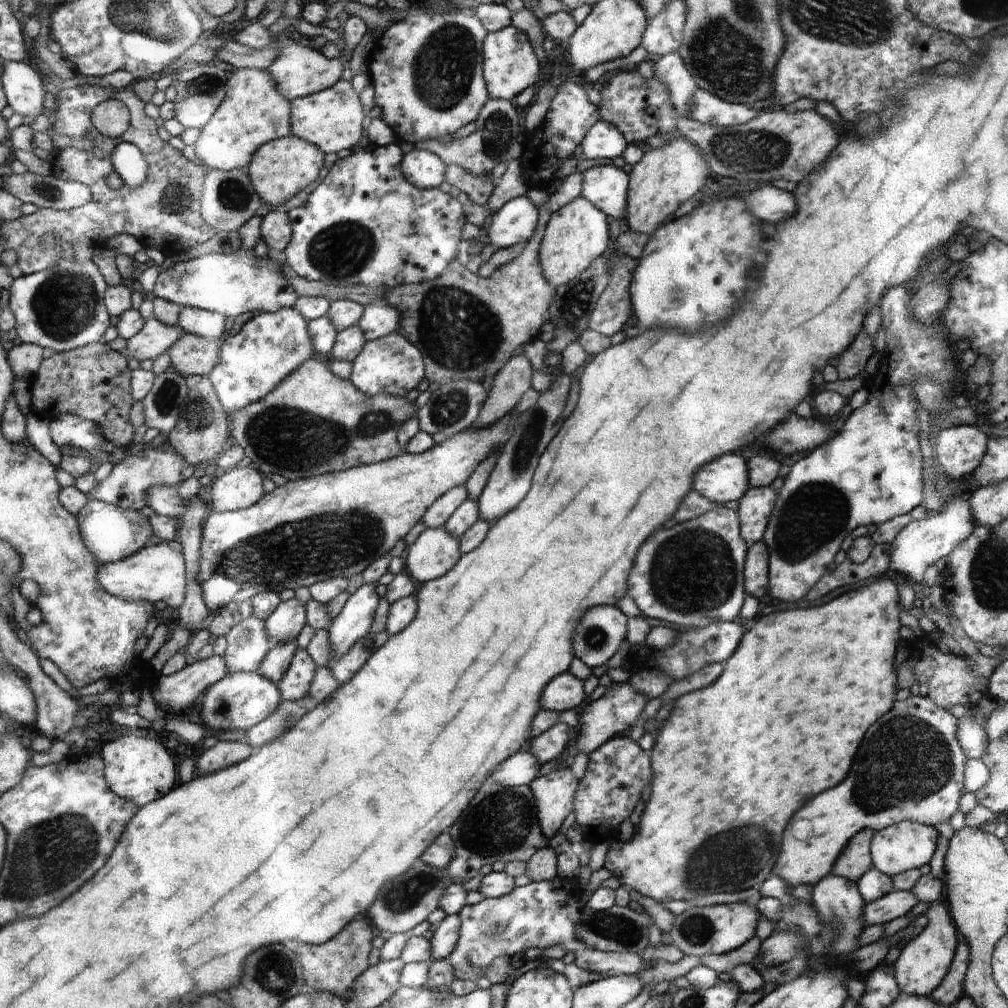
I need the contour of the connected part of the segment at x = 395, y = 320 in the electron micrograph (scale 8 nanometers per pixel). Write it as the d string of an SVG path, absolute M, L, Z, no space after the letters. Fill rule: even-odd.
M382 300L364 305L364 313L359 326L364 330L366 341L374 341L391 333L397 333L400 324L399 316L394 306Z

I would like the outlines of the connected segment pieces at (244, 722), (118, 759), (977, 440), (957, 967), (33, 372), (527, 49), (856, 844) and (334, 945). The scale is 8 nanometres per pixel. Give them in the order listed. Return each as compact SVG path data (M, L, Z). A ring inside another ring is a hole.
M229 670L226 676L212 684L205 694L202 720L212 730L248 730L262 723L262 720L268 719L282 702L276 684L272 684L258 672L244 670Z
M122 736L119 740L108 742L103 745L99 751L102 759L105 761L105 780L108 787L118 797L125 800L133 801L137 807L145 806L156 800L162 799L165 795L169 795L176 784L176 766L172 756L168 754L168 750L150 738L136 738L136 736Z
M976 425L950 426L936 436L935 462L939 473L950 478L971 476L986 454L986 436Z
M961 936L952 960L952 965L942 983L934 990L930 998L933 1002L953 1007L955 1003L964 995L963 982L970 964L970 946Z
M23 343L16 347L10 347L9 360L18 378L36 378L45 360L44 348L33 343Z
M506 26L497 32L488 33L484 43L484 54L485 80L486 85L489 86L489 98L510 101L510 98L518 96L528 86L534 86L536 80L540 78L538 58L534 56L534 50L532 50L532 44L528 42L526 32L514 26Z
M864 830L854 836L854 840L850 840L850 848L846 848L846 852L842 852L842 860L837 860L830 874L832 876L842 876L850 882L857 883L863 875L871 867L872 862L872 841L873 830Z
M358 918L350 922L346 932L344 930L324 944L304 944L300 942L296 952L302 956L301 965L304 966L305 984L312 987L316 992L332 992L343 997L345 992L355 986L358 976L362 976L368 970L368 954L370 954L370 924L364 918Z

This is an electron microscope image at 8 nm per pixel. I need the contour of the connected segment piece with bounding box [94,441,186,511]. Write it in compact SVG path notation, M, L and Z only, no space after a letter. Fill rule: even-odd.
M167 441L162 442L160 446L146 446L136 455L127 456L114 465L108 477L99 483L98 490L94 490L94 499L124 509L140 511L148 506L150 492L154 488L158 486L178 488L180 486L180 480L184 478L182 476L184 466L186 466L184 458Z

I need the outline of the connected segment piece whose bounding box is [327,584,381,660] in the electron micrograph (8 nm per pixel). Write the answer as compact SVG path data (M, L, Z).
M362 584L346 600L338 617L333 618L332 626L327 632L335 660L348 654L358 640L364 639L372 631L378 602L381 602L374 588L376 584Z

